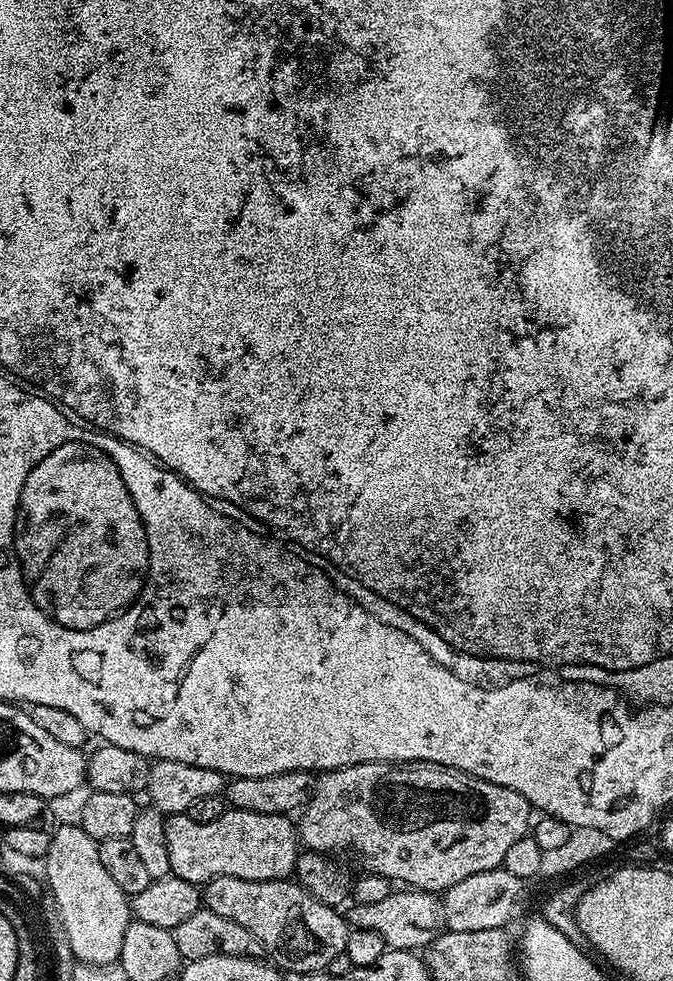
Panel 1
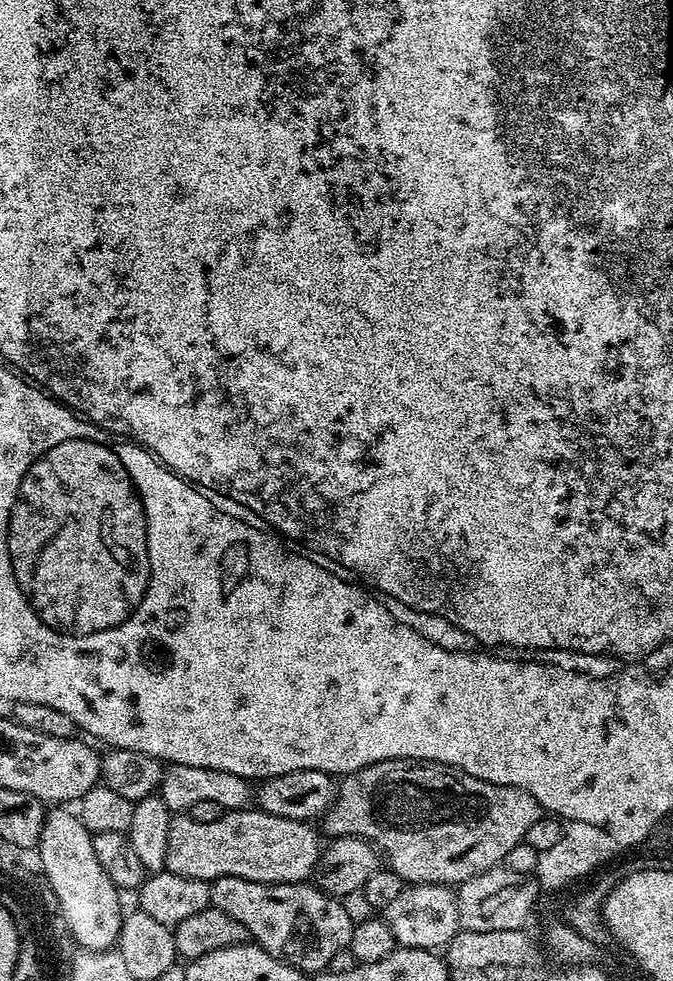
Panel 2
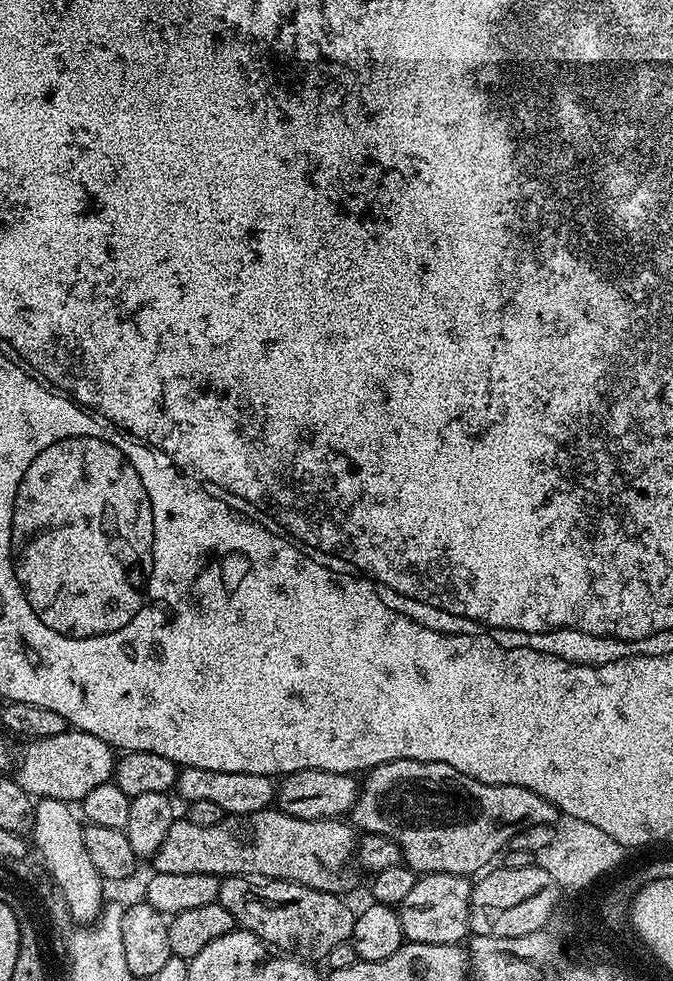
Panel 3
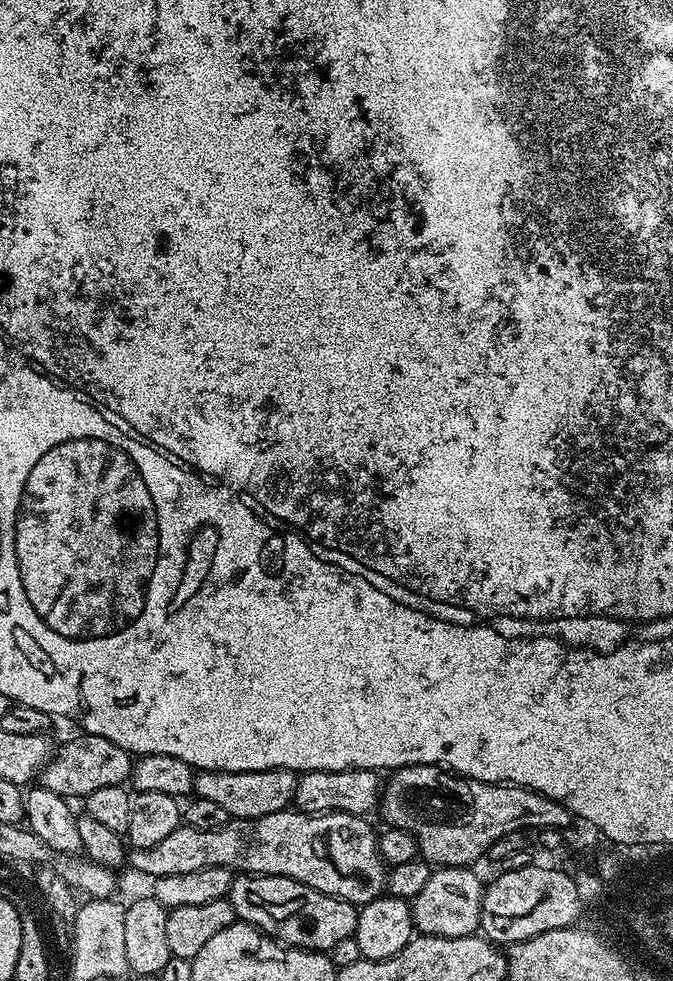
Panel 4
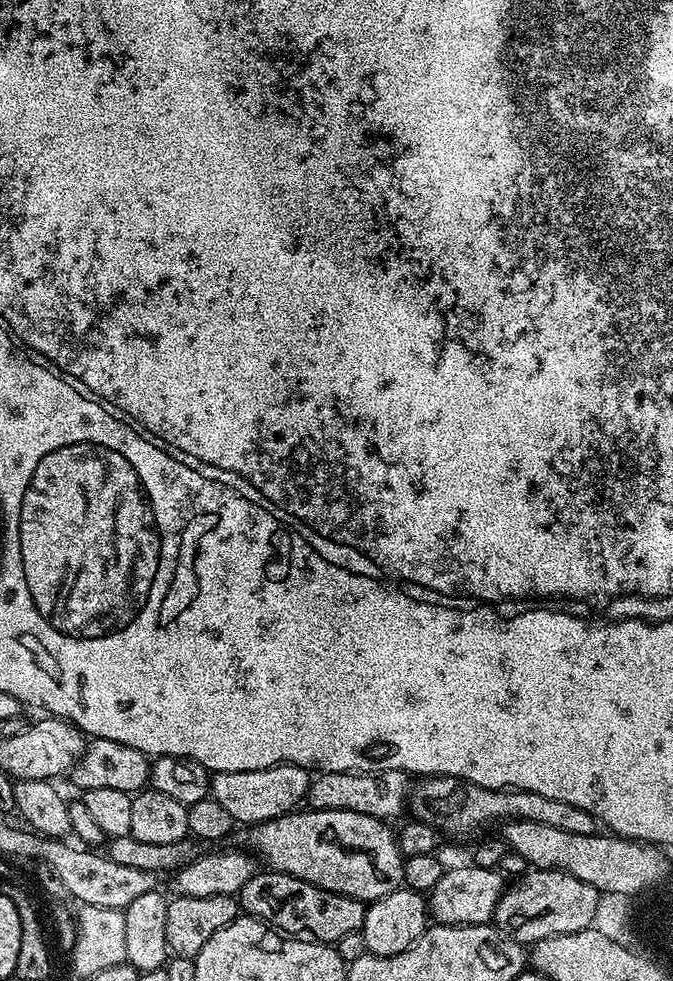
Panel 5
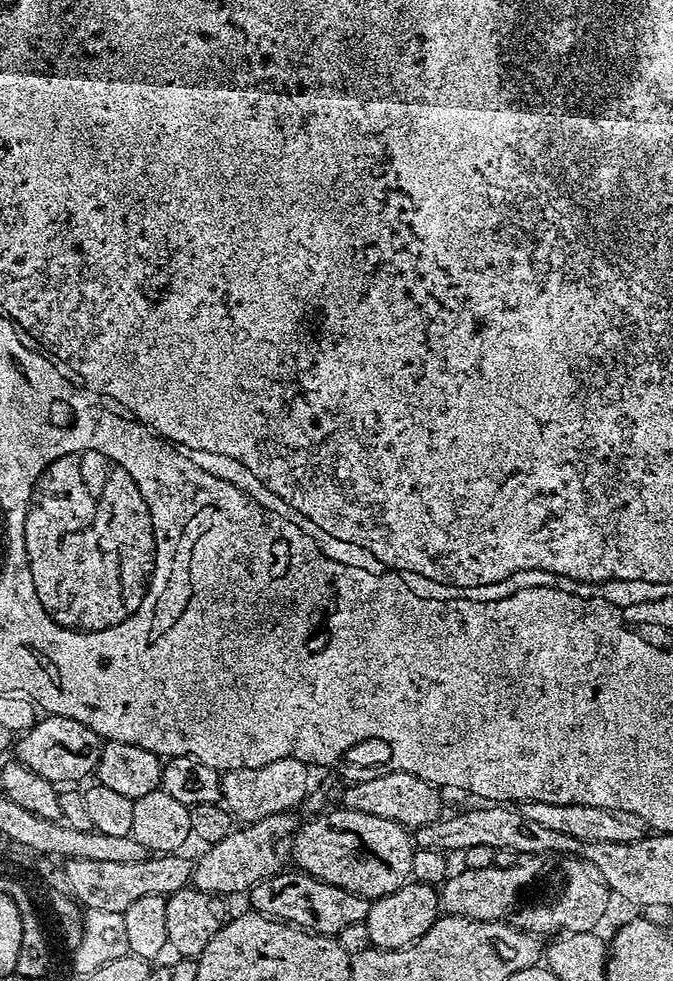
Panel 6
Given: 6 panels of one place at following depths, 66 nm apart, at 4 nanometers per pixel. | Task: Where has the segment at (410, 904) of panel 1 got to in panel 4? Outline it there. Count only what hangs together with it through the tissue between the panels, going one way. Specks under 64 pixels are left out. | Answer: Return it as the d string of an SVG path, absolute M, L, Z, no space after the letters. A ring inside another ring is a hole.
M437 867L430 874L430 882L410 901L412 905L412 923L417 933L426 936L445 936L462 938L474 936L480 932L480 915L482 898L486 887L485 881L479 880L472 873L471 867L446 868Z

